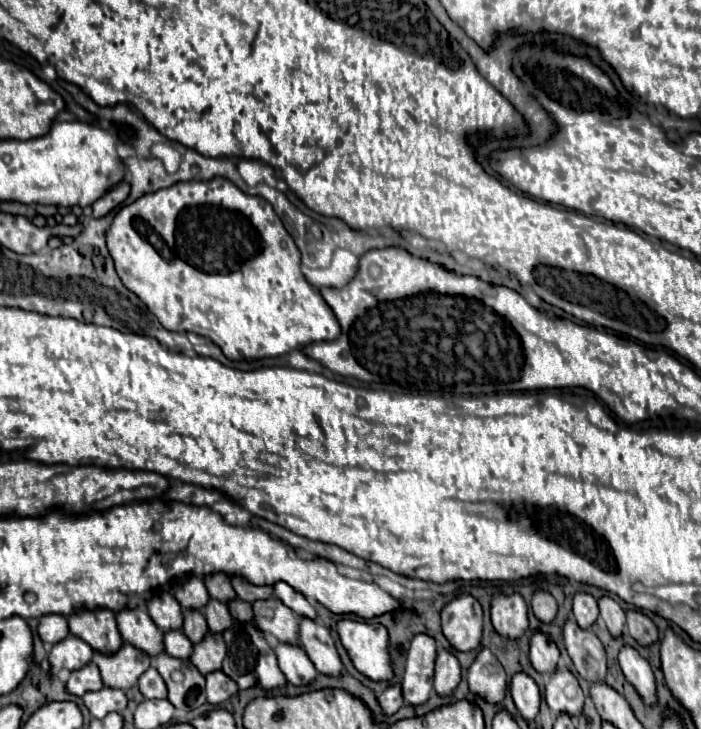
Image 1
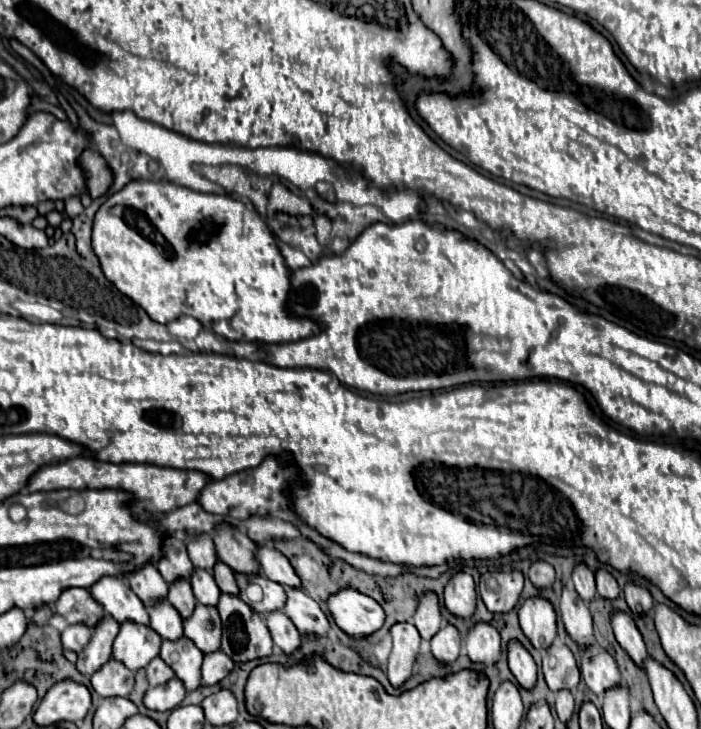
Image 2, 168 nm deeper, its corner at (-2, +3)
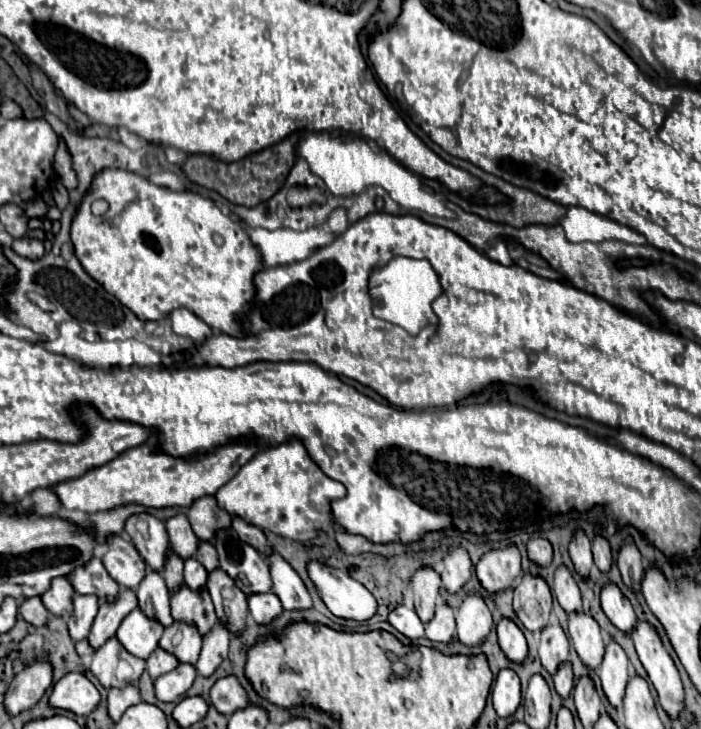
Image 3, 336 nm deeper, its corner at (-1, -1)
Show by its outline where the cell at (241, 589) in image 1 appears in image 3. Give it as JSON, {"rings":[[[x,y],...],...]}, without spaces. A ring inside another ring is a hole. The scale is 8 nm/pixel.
{"rings":[[[205,495],[205,497],[197,499],[187,509],[187,519],[191,523],[193,533],[199,539],[209,541],[209,543],[213,543],[217,529],[231,525],[231,515],[225,509],[217,507],[217,499],[213,495]]]}

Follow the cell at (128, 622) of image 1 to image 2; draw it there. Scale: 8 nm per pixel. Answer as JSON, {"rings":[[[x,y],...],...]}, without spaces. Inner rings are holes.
{"rings":[[[102,577],[98,583],[90,587],[92,597],[104,607],[104,611],[114,617],[118,623],[142,623],[150,625],[148,609],[144,603],[130,591],[126,579],[122,577]]]}

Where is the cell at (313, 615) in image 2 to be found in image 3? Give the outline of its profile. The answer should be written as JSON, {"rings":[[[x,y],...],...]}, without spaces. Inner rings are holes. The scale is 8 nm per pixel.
{"rings":[[[273,551],[273,555],[267,555],[265,559],[271,569],[273,593],[281,599],[283,607],[285,609],[299,609],[299,607],[309,609],[313,605],[311,595],[307,587],[303,585],[301,577],[297,575],[297,571],[277,551]]]}

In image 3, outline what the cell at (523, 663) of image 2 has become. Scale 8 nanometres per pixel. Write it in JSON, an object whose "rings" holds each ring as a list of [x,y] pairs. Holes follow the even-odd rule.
{"rings":[[[503,617],[497,623],[497,637],[499,637],[499,645],[505,651],[505,655],[513,661],[513,663],[523,663],[527,657],[527,641],[523,631],[507,617]]]}

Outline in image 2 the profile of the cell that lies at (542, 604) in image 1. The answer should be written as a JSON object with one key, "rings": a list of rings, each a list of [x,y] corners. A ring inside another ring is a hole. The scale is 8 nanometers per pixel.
{"rings":[[[536,561],[536,563],[530,567],[528,579],[530,579],[532,585],[538,587],[538,589],[550,589],[550,587],[554,585],[554,569],[552,569],[552,565],[548,565],[548,563]]]}

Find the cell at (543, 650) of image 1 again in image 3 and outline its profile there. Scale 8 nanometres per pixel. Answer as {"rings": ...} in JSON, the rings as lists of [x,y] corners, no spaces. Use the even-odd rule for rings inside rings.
{"rings":[[[521,573],[513,589],[513,609],[529,631],[541,631],[549,623],[551,591],[543,577]]]}

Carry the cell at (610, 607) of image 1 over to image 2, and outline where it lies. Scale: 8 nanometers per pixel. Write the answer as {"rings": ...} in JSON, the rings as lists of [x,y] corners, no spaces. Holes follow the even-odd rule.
{"rings":[[[598,571],[596,573],[596,589],[598,589],[598,595],[602,599],[614,601],[620,595],[620,589],[618,589],[616,579],[610,573],[606,573],[606,571]]]}

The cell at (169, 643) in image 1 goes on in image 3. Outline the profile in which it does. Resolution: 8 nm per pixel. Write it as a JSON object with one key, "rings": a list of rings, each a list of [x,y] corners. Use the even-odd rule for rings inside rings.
{"rings":[[[147,569],[143,581],[137,587],[137,599],[139,599],[141,611],[147,617],[161,621],[165,627],[173,623],[173,617],[169,611],[169,589],[159,571]]]}

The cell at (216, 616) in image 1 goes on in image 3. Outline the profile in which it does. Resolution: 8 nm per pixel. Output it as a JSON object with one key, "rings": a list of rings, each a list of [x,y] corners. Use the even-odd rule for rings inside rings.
{"rings":[[[189,557],[185,559],[185,583],[191,587],[191,589],[201,589],[205,587],[205,581],[207,581],[207,571],[205,567],[201,567],[201,563],[195,559],[195,557]]]}

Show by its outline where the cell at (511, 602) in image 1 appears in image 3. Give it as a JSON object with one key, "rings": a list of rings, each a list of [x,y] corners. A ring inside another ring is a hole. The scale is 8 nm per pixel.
{"rings":[[[515,545],[491,549],[481,555],[475,569],[481,585],[489,593],[497,593],[511,587],[521,575],[521,555]]]}

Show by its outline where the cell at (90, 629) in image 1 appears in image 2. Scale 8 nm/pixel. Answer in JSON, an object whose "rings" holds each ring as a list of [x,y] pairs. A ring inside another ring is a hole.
{"rings":[[[72,587],[66,589],[56,601],[56,613],[72,625],[84,623],[86,627],[94,629],[98,625],[98,619],[102,619],[104,615],[104,607],[90,595],[88,589]]]}

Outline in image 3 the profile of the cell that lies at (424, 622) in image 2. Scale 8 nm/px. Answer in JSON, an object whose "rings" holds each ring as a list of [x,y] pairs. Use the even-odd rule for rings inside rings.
{"rings":[[[421,567],[411,577],[411,589],[413,589],[413,605],[423,623],[427,623],[433,617],[439,589],[441,589],[441,577],[433,567]]]}

